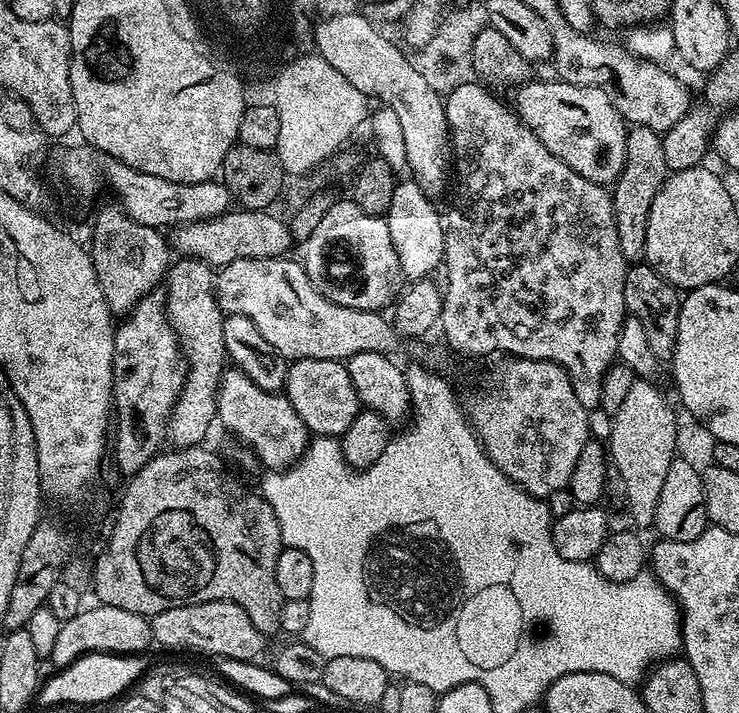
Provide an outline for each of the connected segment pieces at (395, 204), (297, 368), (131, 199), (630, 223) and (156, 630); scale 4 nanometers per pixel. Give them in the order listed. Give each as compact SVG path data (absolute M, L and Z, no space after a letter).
M411 178L401 179L394 190L394 198L390 198L390 206L386 213L388 229L390 230L390 242L394 244L394 250L400 263L400 274L405 281L415 282L431 277L432 271L439 269L444 262L444 226L442 212L435 208L433 197L427 196L419 184Z
M306 358L291 361L286 368L283 391L313 437L343 436L346 430L350 430L350 422L354 422L356 415L362 411L354 382L350 382L348 377L348 365L338 360Z
M115 163L108 172L108 180L116 191L119 207L134 222L157 230L175 229L182 224L199 220L214 220L229 211L233 198L228 188L219 179L203 180L187 184L158 178L158 174L146 174L125 164Z
M633 127L627 133L627 140L624 143L624 169L620 171L620 177L610 188L612 218L616 223L618 246L625 261L636 262L643 257L650 206L654 202L654 194L658 194L668 175L668 167L662 158L661 133L649 128Z
M211 600L205 604L187 604L185 608L171 608L151 617L152 640L168 648L193 648L210 658L232 657L243 660L256 655L258 633L246 613L228 600Z

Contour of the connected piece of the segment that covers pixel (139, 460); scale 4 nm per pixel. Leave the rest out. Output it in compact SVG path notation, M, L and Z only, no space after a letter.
M163 291L152 292L138 306L116 324L114 338L114 366L112 367L112 412L114 431L110 440L116 444L116 464L125 474L137 472L141 466L161 451L166 440L168 422L172 419L172 407L184 389L185 361L176 331L168 325L168 313L164 311L166 299Z

